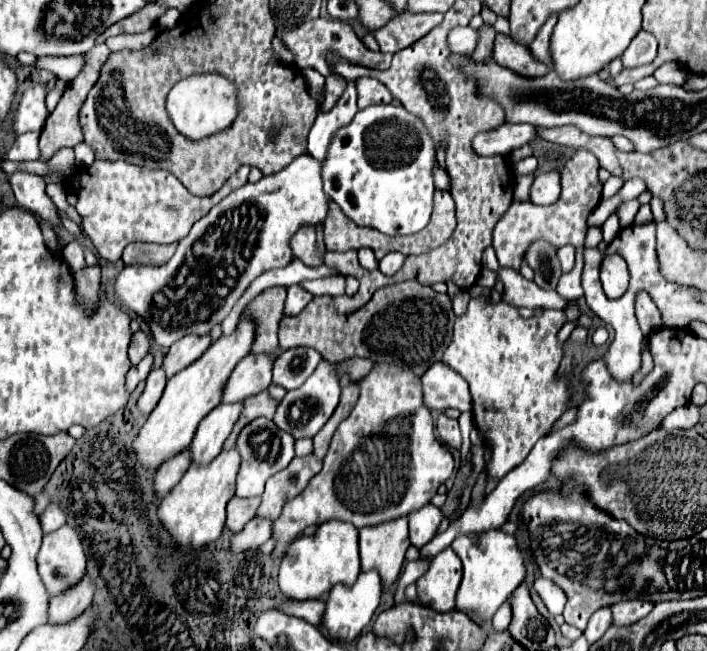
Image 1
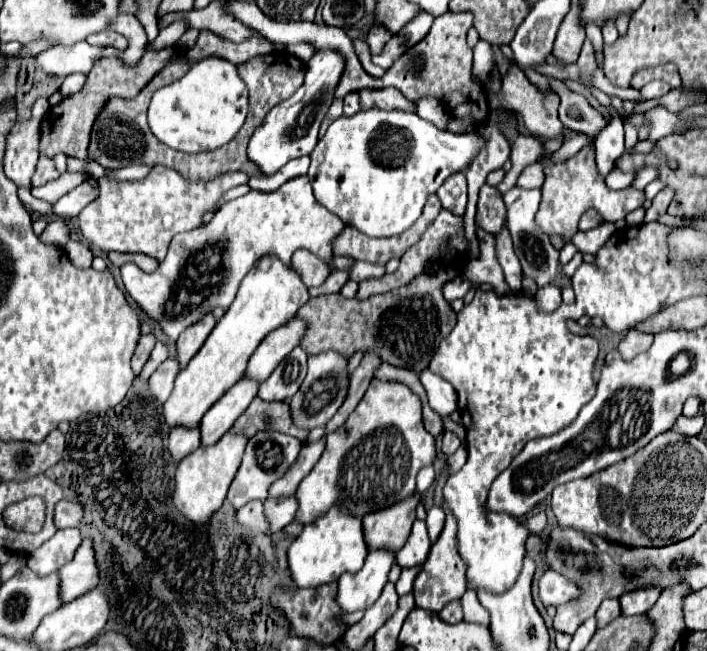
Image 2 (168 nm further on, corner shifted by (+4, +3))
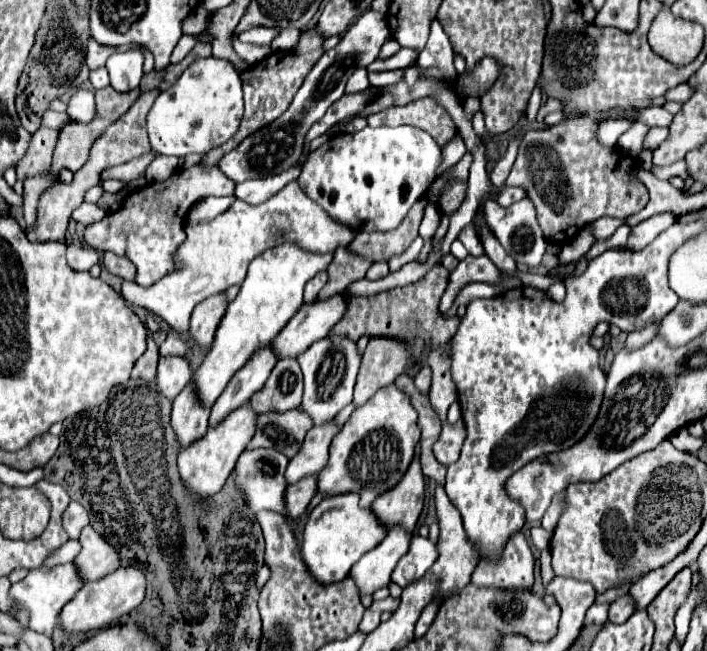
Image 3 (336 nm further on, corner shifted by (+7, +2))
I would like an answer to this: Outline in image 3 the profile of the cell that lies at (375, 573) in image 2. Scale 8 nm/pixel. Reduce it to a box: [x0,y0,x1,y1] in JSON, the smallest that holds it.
[349,528,411,596]

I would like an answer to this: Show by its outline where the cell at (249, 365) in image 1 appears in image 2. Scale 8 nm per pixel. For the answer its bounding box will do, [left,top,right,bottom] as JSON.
[244,317,304,381]

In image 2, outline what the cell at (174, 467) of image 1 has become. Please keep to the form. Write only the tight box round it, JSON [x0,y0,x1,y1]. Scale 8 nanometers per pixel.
[168,427,200,461]

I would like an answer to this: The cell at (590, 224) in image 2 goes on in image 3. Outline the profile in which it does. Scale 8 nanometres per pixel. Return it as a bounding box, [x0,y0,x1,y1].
[589,218,625,240]

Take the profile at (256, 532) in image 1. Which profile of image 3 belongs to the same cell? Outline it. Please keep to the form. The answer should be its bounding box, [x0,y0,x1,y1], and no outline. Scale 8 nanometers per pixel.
[285,474,317,520]

